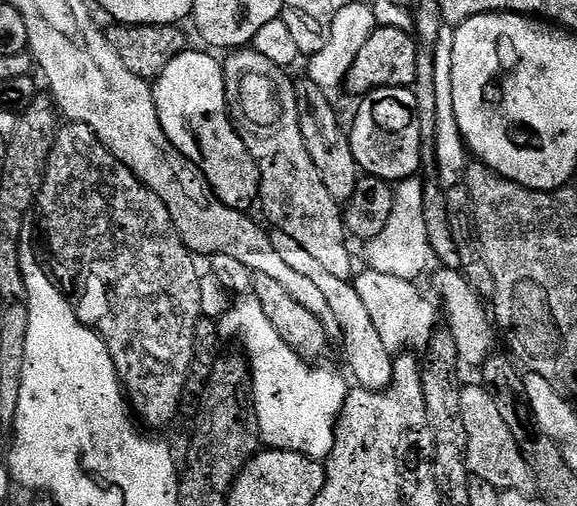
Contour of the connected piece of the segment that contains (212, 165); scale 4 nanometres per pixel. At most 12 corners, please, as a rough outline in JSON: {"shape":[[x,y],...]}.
{"shape":[[180,53],[155,79],[163,131],[227,207],[252,210],[255,159],[214,54]]}

